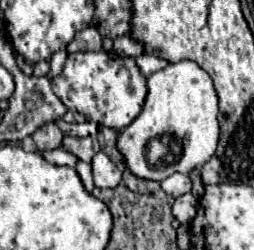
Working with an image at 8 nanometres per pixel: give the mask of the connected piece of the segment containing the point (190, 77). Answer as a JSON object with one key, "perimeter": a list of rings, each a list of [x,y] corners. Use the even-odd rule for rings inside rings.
{"perimeter":[[[194,61],[168,63],[164,69],[148,77],[148,95],[140,115],[120,131],[116,141],[118,151],[124,155],[126,167],[142,179],[164,181],[172,173],[190,173],[194,167],[204,165],[218,147],[218,95],[210,75]],[[154,137],[170,137],[170,151],[176,153],[176,161],[170,165],[148,163],[148,141]]]}

